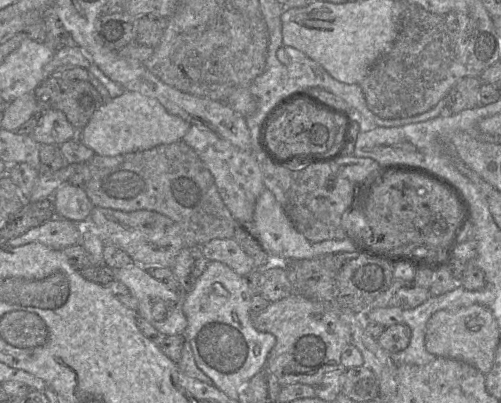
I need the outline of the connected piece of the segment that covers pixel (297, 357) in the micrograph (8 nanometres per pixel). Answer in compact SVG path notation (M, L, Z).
M293 292L270 303L265 310L252 314L253 326L276 338L267 355L266 368L282 387L293 383L314 385L324 373L341 366L341 354L351 343L351 331L348 323L332 309L334 306Z

